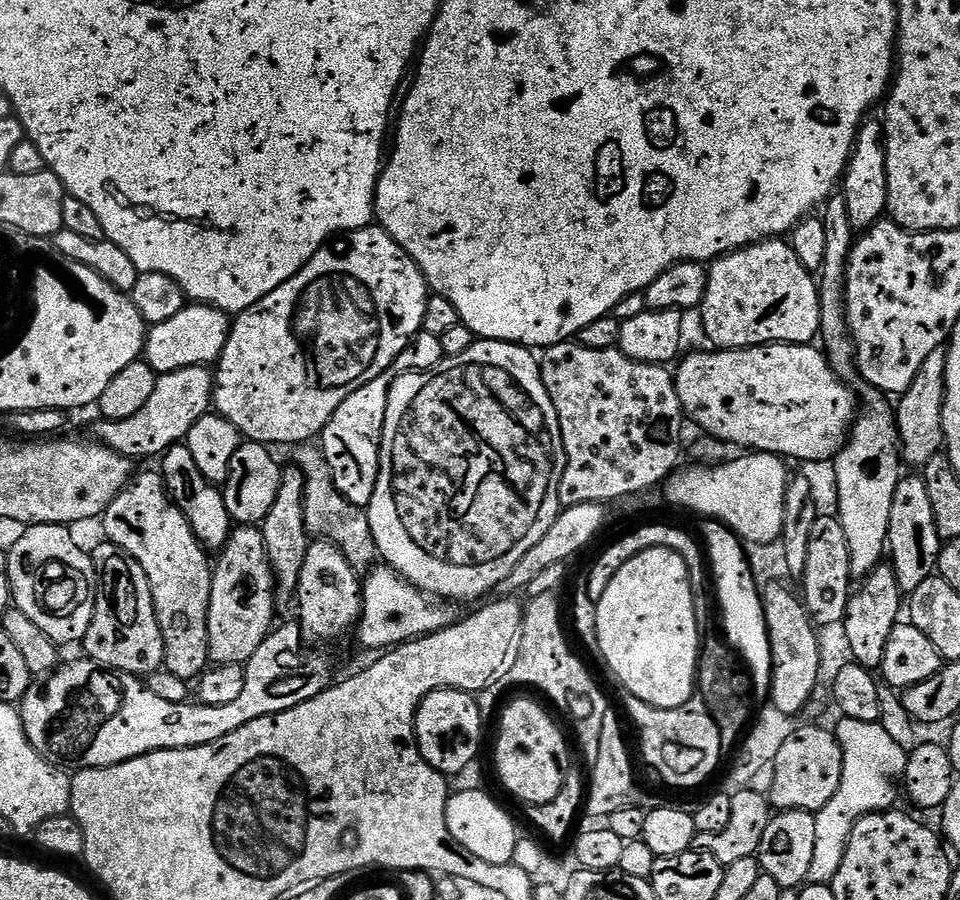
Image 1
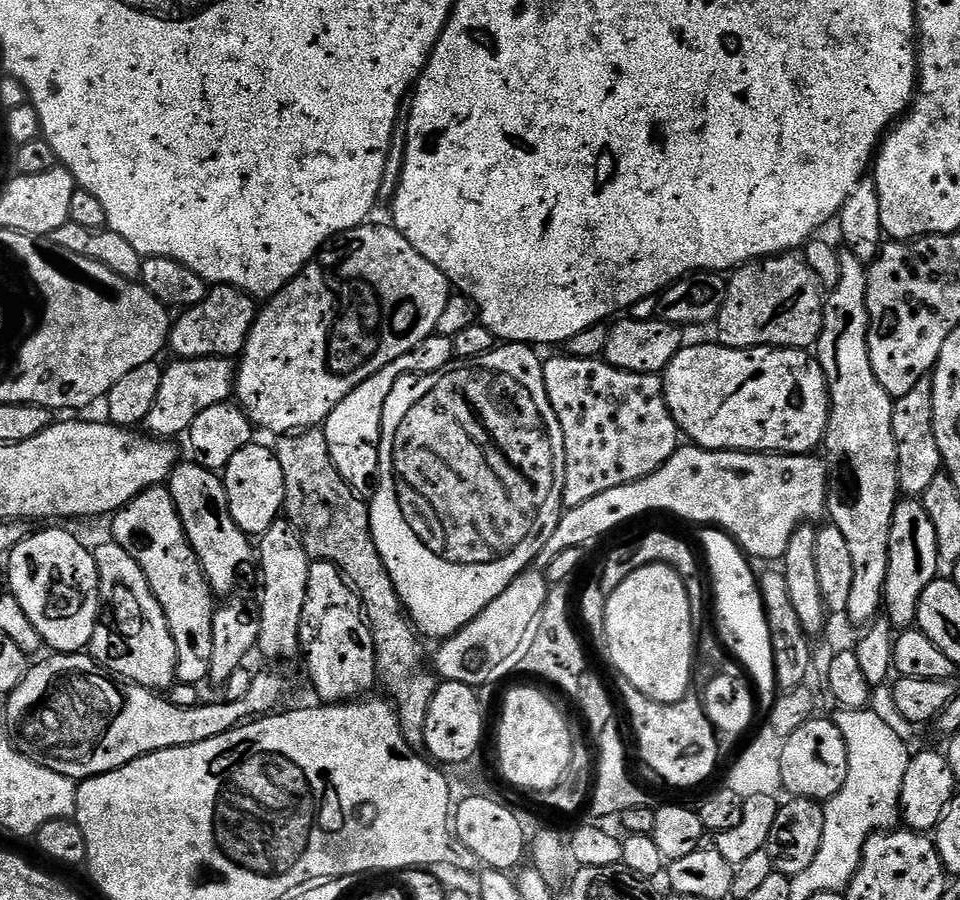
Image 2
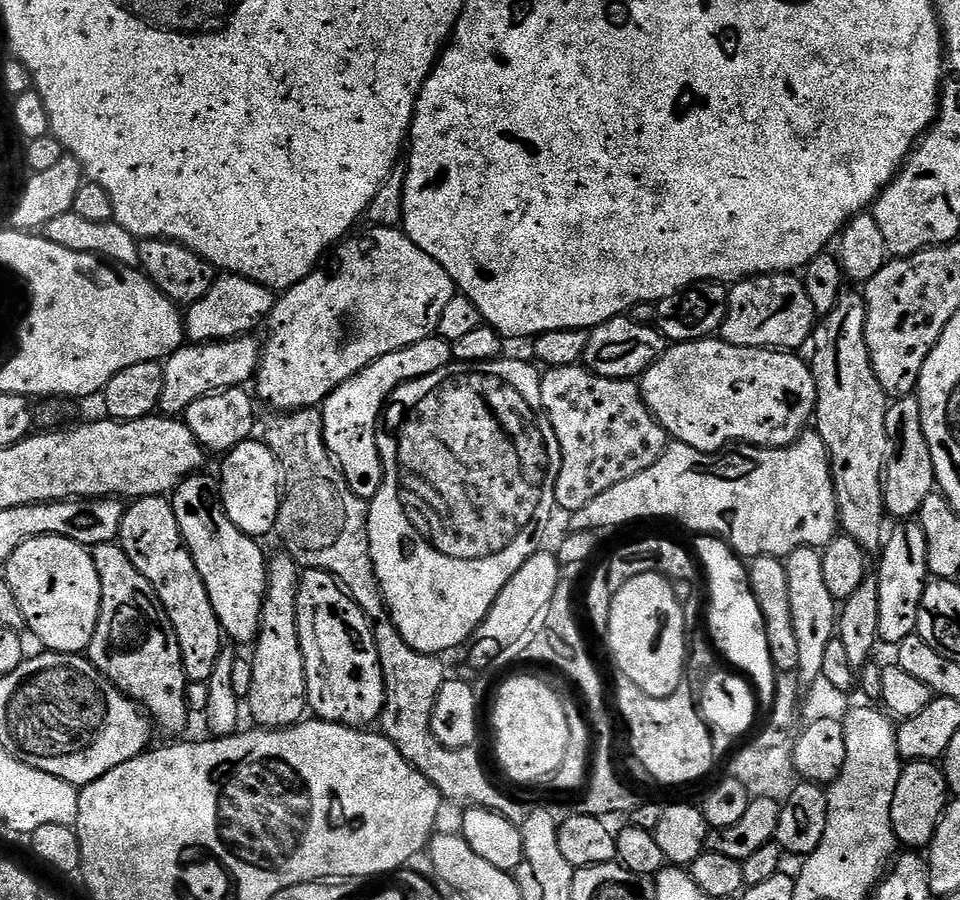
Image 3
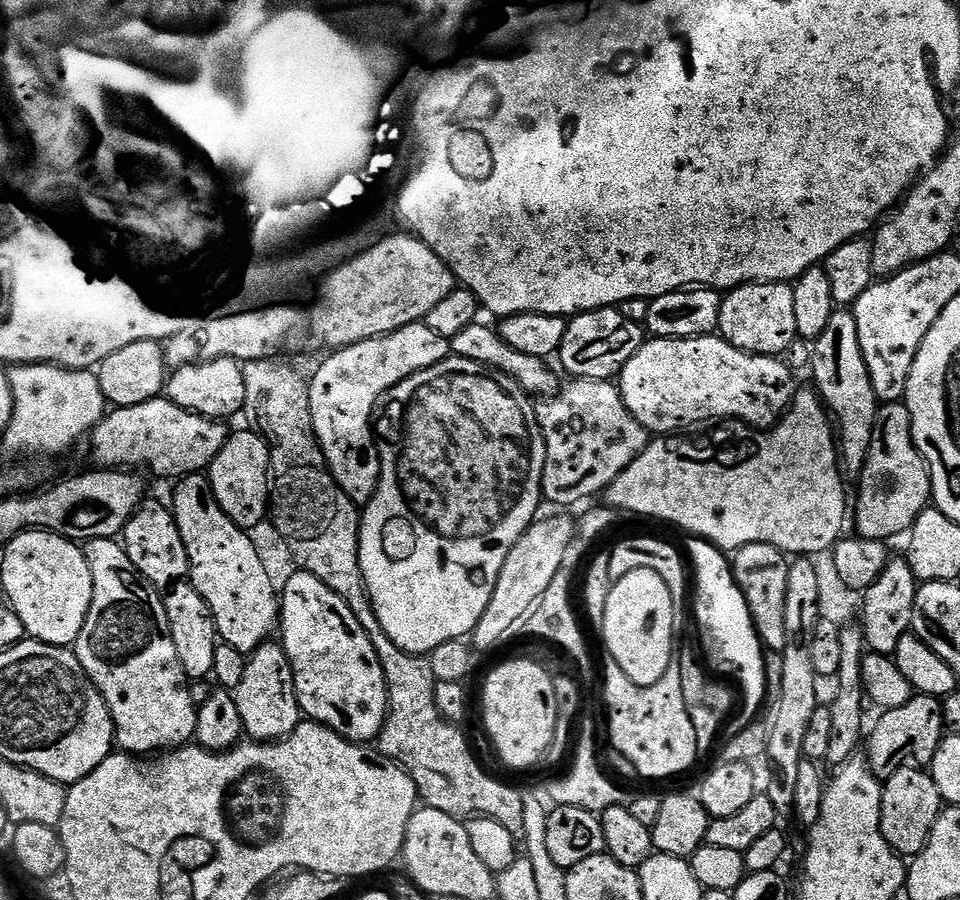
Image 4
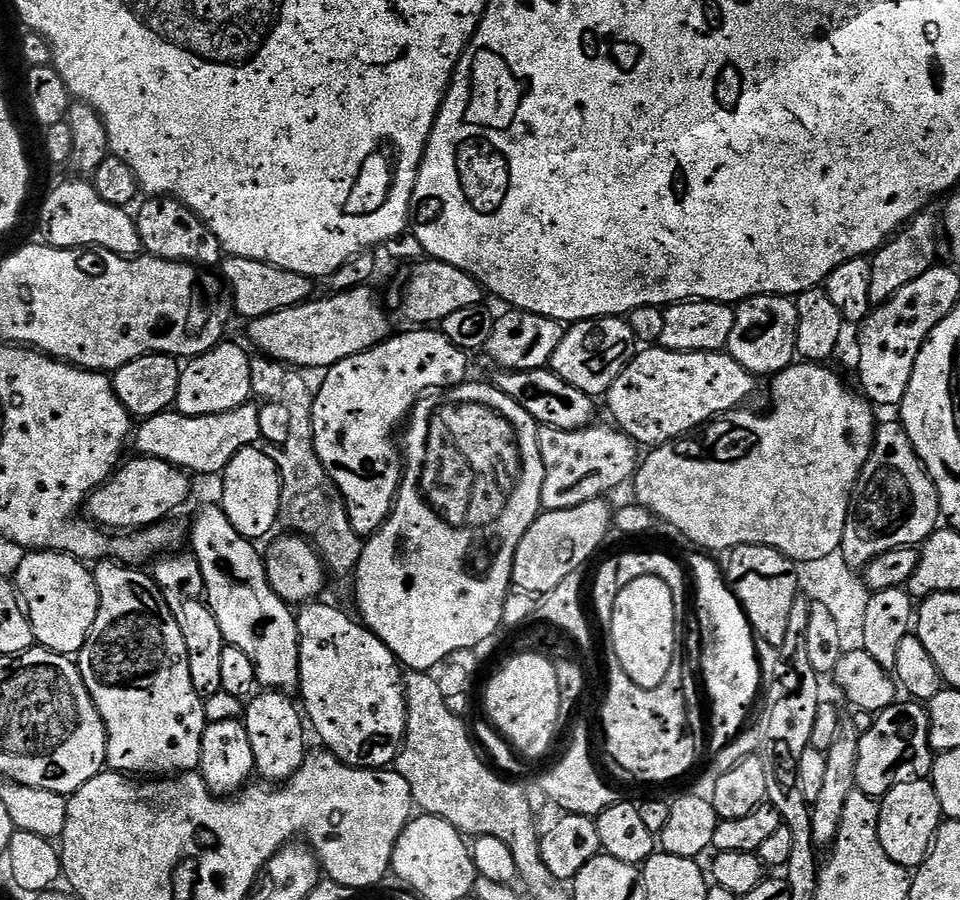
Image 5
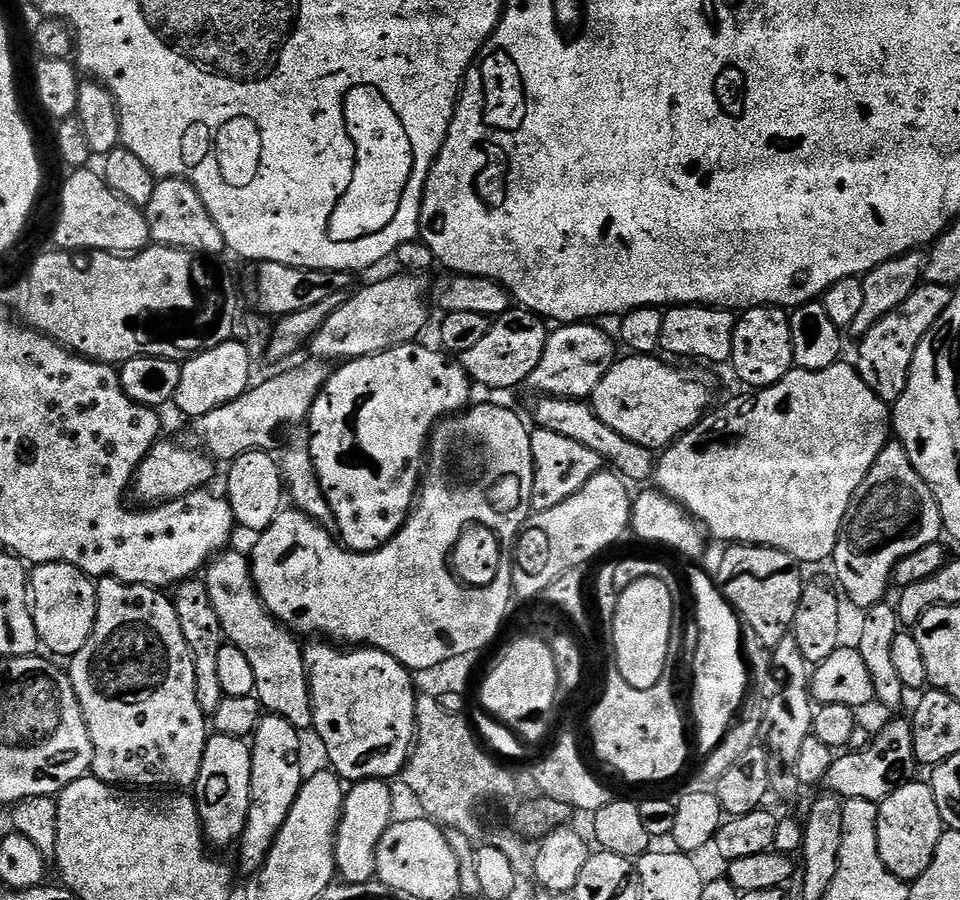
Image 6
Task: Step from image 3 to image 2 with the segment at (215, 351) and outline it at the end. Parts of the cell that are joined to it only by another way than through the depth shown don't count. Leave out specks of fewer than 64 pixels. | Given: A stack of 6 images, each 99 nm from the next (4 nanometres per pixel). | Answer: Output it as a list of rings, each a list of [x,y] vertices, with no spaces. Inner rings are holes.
[[[211,356],[201,360],[177,359],[172,363],[176,364],[164,368],[158,398],[154,398],[154,406],[146,421],[147,431],[156,438],[183,437],[202,410],[231,401],[236,387],[237,365],[231,359]]]

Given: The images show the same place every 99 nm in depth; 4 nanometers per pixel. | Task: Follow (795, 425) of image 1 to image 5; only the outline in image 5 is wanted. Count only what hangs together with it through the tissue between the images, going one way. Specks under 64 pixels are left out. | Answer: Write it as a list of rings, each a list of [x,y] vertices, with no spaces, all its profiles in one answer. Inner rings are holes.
[[[648,346],[637,351],[626,370],[618,374],[606,393],[606,401],[615,427],[637,445],[659,446],[687,437],[696,427],[739,409],[755,390],[755,383],[752,373],[724,352],[671,352]]]

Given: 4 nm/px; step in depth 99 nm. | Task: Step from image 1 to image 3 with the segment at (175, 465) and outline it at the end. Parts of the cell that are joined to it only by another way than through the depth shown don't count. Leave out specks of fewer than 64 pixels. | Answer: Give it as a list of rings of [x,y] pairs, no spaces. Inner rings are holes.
[[[193,474],[176,487],[172,509],[184,535],[184,545],[206,582],[210,606],[218,618],[223,635],[240,644],[251,645],[260,632],[260,615],[268,589],[268,560],[257,541],[248,536],[226,514],[218,495],[218,484],[205,474]]]

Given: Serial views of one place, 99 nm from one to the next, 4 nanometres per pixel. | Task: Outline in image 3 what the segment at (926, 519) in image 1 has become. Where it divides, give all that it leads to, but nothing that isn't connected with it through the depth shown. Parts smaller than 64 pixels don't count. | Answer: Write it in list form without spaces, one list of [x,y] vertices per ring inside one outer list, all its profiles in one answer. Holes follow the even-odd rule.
[[[900,522],[896,529],[887,533],[882,544],[878,582],[878,630],[880,640],[889,646],[901,644],[907,636],[916,632],[918,610],[924,587],[930,583],[926,562],[926,534],[918,522]],[[884,552],[884,553],[883,553]]]

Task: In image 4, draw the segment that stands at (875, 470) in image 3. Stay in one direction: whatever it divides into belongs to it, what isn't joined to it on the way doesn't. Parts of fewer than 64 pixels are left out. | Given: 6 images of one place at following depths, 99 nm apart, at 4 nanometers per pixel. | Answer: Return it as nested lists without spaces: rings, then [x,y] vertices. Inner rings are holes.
[[[837,310],[827,331],[818,342],[820,357],[816,360],[815,391],[820,393],[835,427],[838,429],[838,452],[842,464],[854,474],[864,470],[872,441],[876,439],[878,427],[878,401],[874,394],[872,379],[858,342],[858,326],[855,315],[848,310]]]

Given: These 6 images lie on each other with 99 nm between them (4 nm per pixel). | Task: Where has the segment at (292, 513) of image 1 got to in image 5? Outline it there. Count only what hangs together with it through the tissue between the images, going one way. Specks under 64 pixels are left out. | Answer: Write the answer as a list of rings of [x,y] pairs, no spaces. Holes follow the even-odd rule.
[[[264,690],[253,695],[247,701],[242,717],[242,723],[246,734],[250,734],[250,746],[254,750],[255,775],[264,782],[283,782],[291,778],[302,766],[306,755],[304,748],[304,728],[306,732],[306,720],[298,707],[297,701],[291,695],[275,690]]]

